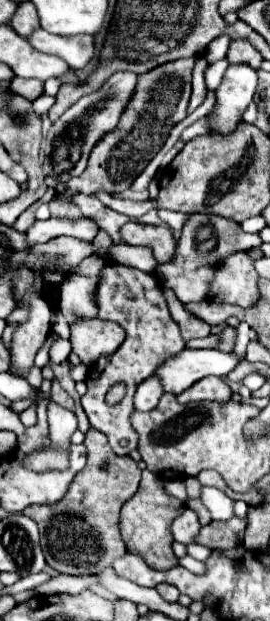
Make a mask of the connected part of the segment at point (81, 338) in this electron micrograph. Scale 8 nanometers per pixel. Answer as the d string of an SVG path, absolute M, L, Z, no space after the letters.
M90 319L70 327L72 351L84 365L94 365L102 355L112 355L126 339L126 331L110 321Z

